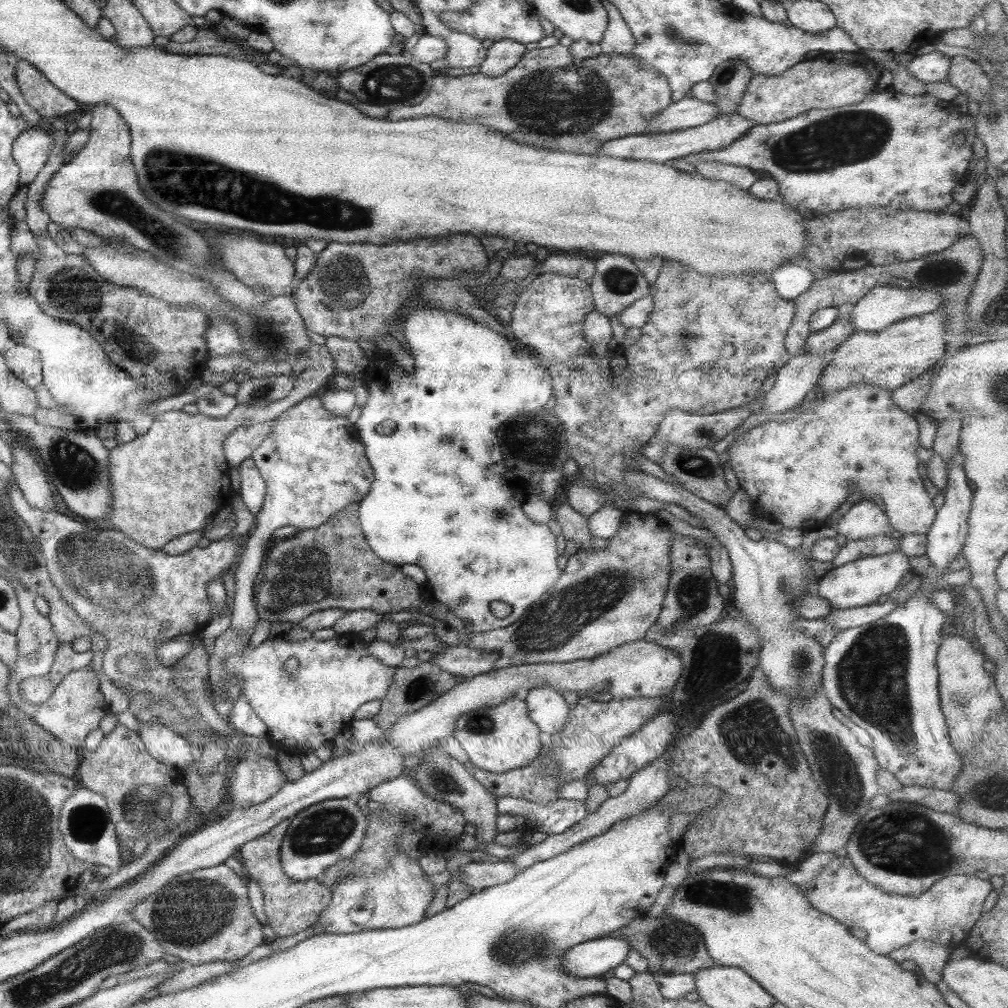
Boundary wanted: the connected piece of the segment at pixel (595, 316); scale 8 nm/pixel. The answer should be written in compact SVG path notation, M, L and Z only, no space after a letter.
M596 310L587 314L584 319L583 335L591 346L591 352L598 356L611 354L607 347L612 338L610 317Z

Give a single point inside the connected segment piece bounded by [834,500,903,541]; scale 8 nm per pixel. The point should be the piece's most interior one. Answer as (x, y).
(865, 519)

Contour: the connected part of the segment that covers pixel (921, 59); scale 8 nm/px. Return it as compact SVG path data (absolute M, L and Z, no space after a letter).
M932 51L923 55L916 53L909 67L911 73L920 82L930 84L932 82L942 82L947 79L950 66L950 57L943 55L939 51Z

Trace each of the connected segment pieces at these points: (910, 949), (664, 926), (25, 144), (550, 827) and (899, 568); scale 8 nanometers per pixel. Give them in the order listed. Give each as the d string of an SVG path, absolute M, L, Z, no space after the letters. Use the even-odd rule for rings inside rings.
M915 940L887 954L898 963L910 960L917 964L928 982L937 984L942 980L943 970L950 959L951 951L929 940Z
M666 911L658 919L636 918L628 926L611 932L609 936L626 939L632 949L644 955L644 958L649 962L647 972L652 975L656 973L676 975L690 973L694 975L699 970L712 968L715 965L706 950L703 936L692 926L672 918ZM674 928L676 928L676 932L674 932Z
M43 125L27 128L12 148L12 157L19 167L20 185L30 185L44 168L53 148L53 137Z
M497 797L496 808L500 815L523 816L530 831L554 835L566 832L587 815L585 803L575 799L559 799L542 806L529 800Z
M894 551L882 555L868 555L851 563L834 567L817 579L814 592L820 598L825 598L835 610L846 610L868 606L878 602L879 596L892 592L898 586L903 576L912 572L908 556L903 552Z

